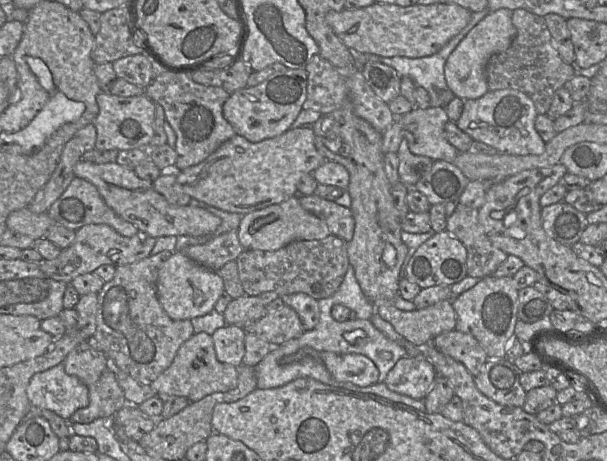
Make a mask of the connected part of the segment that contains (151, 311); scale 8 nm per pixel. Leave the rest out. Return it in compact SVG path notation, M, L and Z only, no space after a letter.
M161 251L135 263L116 266L114 277L105 282L98 293L93 345L105 354L110 366L116 372L127 374L144 385L150 385L171 365L179 347L194 334L190 319L171 319L158 301L156 292L158 273L172 253Z

